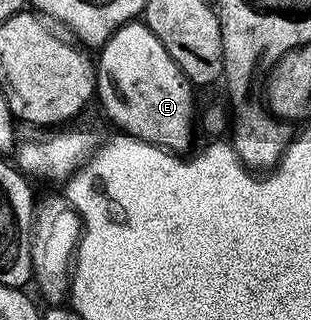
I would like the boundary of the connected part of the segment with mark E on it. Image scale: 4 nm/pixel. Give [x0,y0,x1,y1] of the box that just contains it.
[94,20,193,154]

